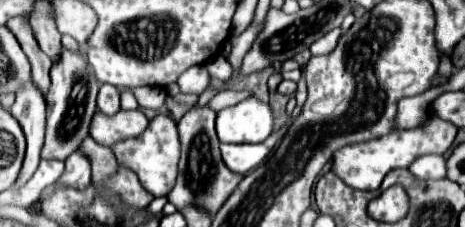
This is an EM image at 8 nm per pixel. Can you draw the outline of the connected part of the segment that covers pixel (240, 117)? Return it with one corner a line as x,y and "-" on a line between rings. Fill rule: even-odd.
258,97
244,99
234,107
226,107
224,111
218,111
216,131
220,143
262,143
274,131
274,111
270,103
264,103

